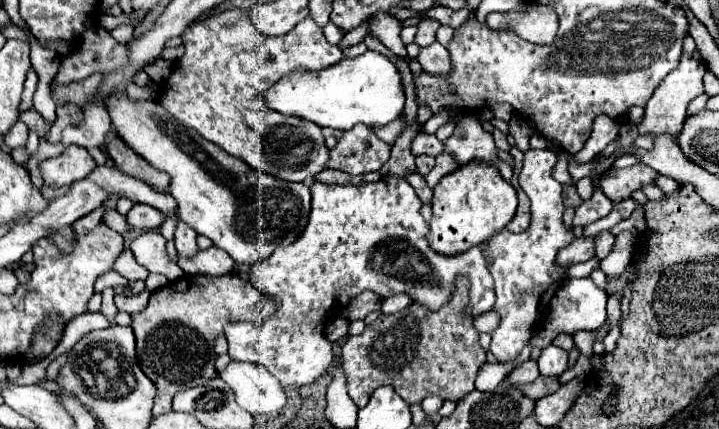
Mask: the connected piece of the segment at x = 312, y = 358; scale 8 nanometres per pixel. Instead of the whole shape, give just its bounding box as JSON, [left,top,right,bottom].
[224,176,496,386]

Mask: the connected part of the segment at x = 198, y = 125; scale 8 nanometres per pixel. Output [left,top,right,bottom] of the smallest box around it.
[160,8,342,182]

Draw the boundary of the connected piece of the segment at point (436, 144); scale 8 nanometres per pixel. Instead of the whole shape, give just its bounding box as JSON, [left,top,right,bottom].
[412,132,442,156]

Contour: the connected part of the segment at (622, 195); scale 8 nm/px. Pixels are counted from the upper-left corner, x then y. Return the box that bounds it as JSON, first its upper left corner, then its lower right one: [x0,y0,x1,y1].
[600,164,658,202]

